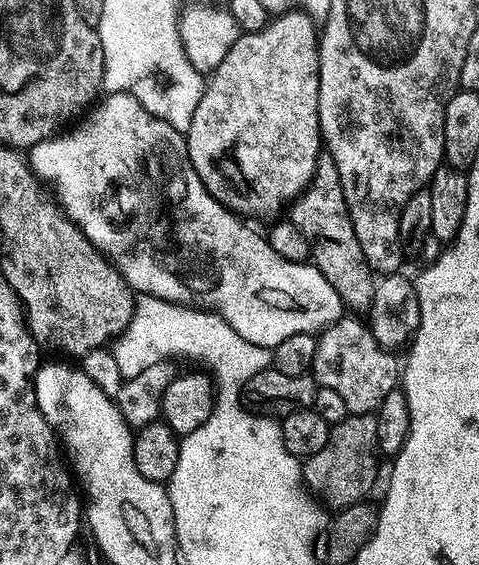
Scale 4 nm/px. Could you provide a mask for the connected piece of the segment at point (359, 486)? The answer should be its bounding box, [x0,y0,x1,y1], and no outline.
[303,415,377,511]

